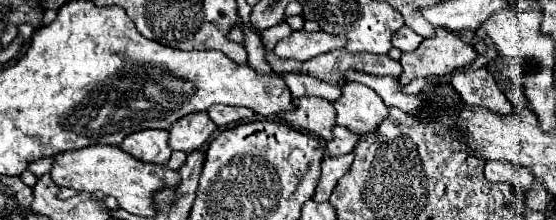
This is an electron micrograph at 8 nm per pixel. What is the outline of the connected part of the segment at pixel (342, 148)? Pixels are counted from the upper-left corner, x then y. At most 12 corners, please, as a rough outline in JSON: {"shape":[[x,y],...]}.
{"shape":[[343,126],[333,128],[327,142],[329,156],[341,156],[355,148],[359,136]]}

